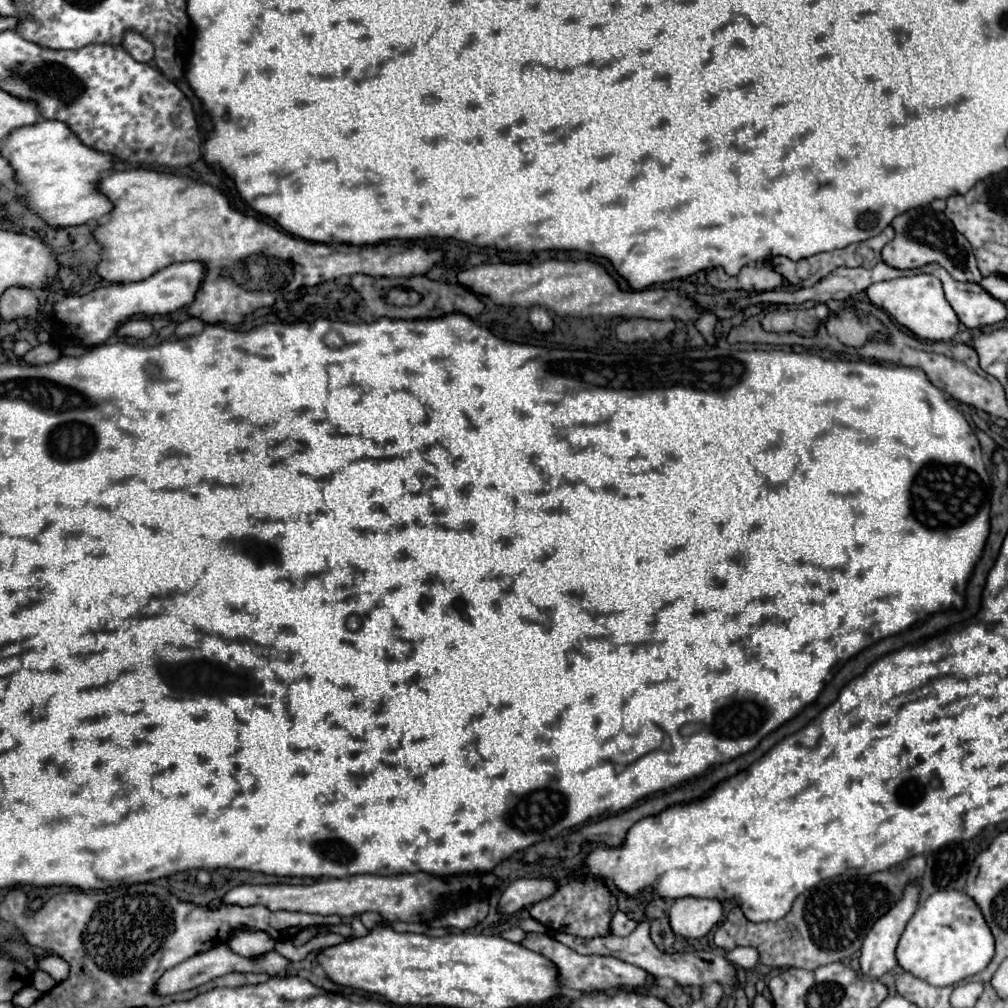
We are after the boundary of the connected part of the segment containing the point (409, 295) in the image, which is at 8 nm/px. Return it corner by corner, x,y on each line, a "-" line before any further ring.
392,289
388,293
388,303
392,305
416,305
420,301
420,295
414,291
404,291
404,289

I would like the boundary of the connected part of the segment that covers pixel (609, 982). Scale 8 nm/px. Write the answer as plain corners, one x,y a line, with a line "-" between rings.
530,933
522,945
526,949
532,949
544,957
548,957
554,965
560,969
560,983
570,989
580,989
584,993
590,991
616,991
616,989
638,989
638,987
650,987
654,983
652,975
648,975
644,969
630,965
626,961
620,961
616,957
598,957
598,955
580,955
572,951
570,947
564,947
560,941
548,937
548,935
538,935

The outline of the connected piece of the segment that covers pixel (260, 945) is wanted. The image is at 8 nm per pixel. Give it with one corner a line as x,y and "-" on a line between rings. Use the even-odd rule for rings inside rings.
238,929
238,931
232,933
228,945
236,953
246,955
246,957
252,957
252,955
260,955
260,953
270,951
274,947
274,941
264,931

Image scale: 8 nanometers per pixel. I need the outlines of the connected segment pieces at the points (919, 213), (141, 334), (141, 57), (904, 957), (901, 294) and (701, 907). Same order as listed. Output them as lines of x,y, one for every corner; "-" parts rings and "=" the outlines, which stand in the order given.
918,207
898,215
890,225
894,229
894,239
882,249
882,261
886,265
894,269
918,269
926,263
938,263
956,281
982,281
982,273
972,255
970,243
964,239
964,235
958,237
958,231
952,227
952,221
944,213
934,211
932,207
=
130,319
126,321
119,329
118,335
122,337
135,337
137,340
142,340
154,332
154,328
147,319
=
126,31
126,33
124,33
122,47
124,47
136,61
140,61
140,63
150,63
150,61
154,59
154,47
152,47
152,43
150,43
144,35
140,35
140,33
136,33
136,31
=
936,891
920,903
896,947
896,959
904,971
938,987
954,985
980,973
990,963
992,955
992,933
978,905
962,891
=
916,273
908,277
898,277
892,281
880,281
880,283
870,285
866,295
870,303
888,311
900,325
904,325
908,331
912,331
920,339
948,341
958,331
958,317
952,311
950,303
944,299
942,283
934,275
=
678,899
670,907
670,927
676,935
686,939
700,939
708,935
722,919
722,903
716,899

